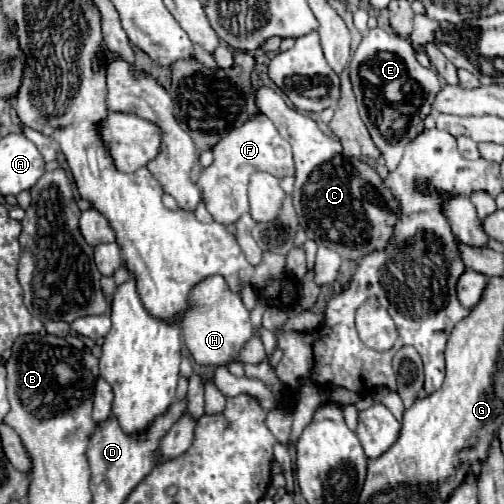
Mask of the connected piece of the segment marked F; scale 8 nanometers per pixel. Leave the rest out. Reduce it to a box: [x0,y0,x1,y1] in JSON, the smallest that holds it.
[198,114,294,224]

